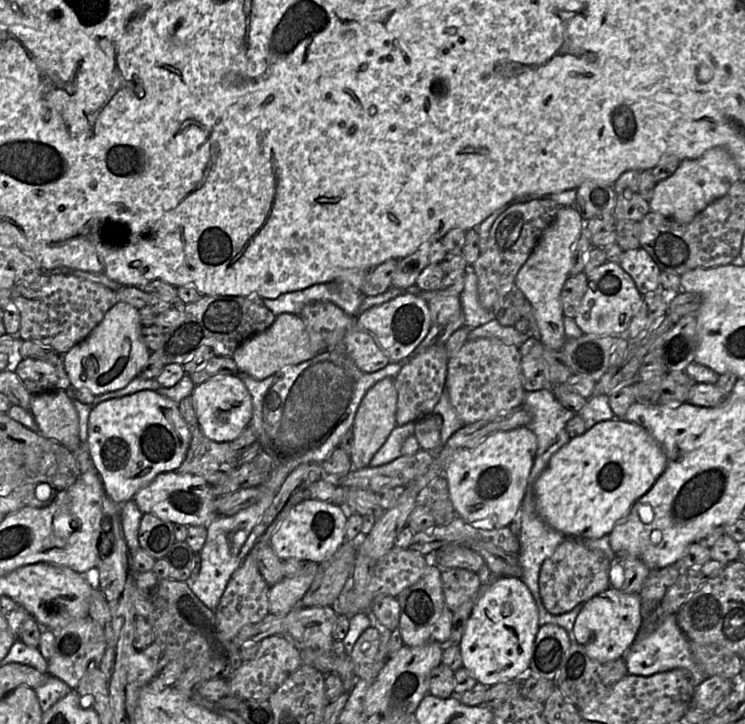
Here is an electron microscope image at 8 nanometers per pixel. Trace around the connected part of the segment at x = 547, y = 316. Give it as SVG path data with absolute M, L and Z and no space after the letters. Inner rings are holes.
M562 206L515 278L515 284L534 309L540 342L554 350L561 350L567 340L560 296L563 285L570 276L572 256L584 225L585 222L575 207Z

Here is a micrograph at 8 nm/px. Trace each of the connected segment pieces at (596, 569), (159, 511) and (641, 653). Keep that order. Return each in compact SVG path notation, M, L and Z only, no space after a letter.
M567 538L556 548L554 553L543 562L541 569L540 569L540 574L539 574L540 597L541 597L541 600L544 604L546 610L549 611L551 614L554 614L554 615L569 612L570 610L572 610L578 604L586 603L589 599L591 599L592 597L598 595L599 593L603 592L604 590L606 590L610 587L609 568L610 568L611 561L608 560L608 558L602 552L600 552L598 550L589 549L585 545L576 541L575 539L590 539L590 538Z
M178 471L157 475L134 495L133 501L143 513L157 516L163 521L185 526L206 526L219 515L215 509L212 487L201 477Z
M676 615L666 616L656 629L641 640L634 640L624 655L628 674L650 676L674 668L686 668L690 671L694 689L708 676L698 666L690 650L690 641L677 624Z

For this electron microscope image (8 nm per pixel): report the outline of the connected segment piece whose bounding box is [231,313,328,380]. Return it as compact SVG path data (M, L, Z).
M283 313L276 316L273 324L245 340L233 353L232 359L239 372L243 372L256 380L263 380L282 368L296 365L326 351L327 343L319 333L308 330L299 315Z

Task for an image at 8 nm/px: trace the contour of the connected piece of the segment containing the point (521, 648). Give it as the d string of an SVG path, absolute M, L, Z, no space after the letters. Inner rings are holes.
M498 576L493 583L482 591L467 622L459 643L463 659L462 666L478 682L487 687L520 679L529 670L532 647L539 627L538 607L527 585L518 577ZM505 603L512 606L512 612L508 616L504 616L502 613L502 607Z

